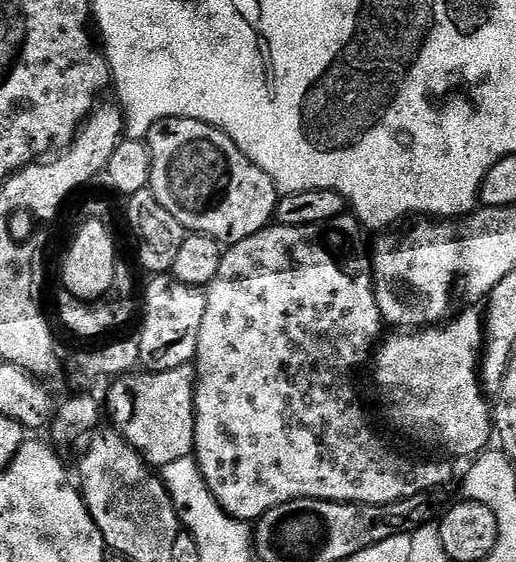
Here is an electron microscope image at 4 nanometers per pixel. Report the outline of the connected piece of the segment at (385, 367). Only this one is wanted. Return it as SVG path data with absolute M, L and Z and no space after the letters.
M466 309L463 311L463 313L458 313L458 314L457 313L458 312L455 312L453 316L451 316L449 319L436 325L432 325L429 327L418 327L418 328L415 328L413 331L394 331L392 332L394 334L392 334L391 337L389 337L389 335L383 336L381 338L380 344L377 346L377 348L375 348L372 354L372 366L374 365L374 381L376 384L379 385L380 388L382 388L382 393L384 396L386 396L387 403L390 404L392 408L394 408L395 415L398 417L403 417L403 419L406 420L407 423L410 424L412 428L430 429L431 435L434 436L435 439L438 440L439 443L442 444L443 447L446 448L447 451L450 453L470 453L469 455L477 455L483 452L483 450L485 450L487 446L489 446L486 444L489 443L490 437L492 441L492 405L491 405L491 402L489 403L486 402L486 400L488 400L488 397L487 397L487 394L484 392L484 386L480 380L480 354L484 344L484 317L483 317L483 314L479 312L479 310L477 313L477 311L474 309Z

